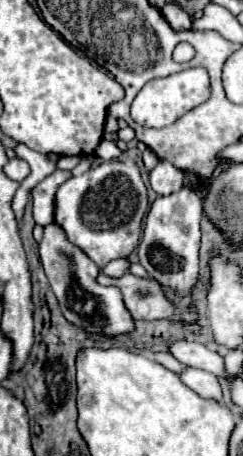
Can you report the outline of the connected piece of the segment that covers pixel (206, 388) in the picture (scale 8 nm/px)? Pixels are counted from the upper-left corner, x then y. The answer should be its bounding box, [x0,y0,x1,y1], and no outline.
[181,369,223,401]

